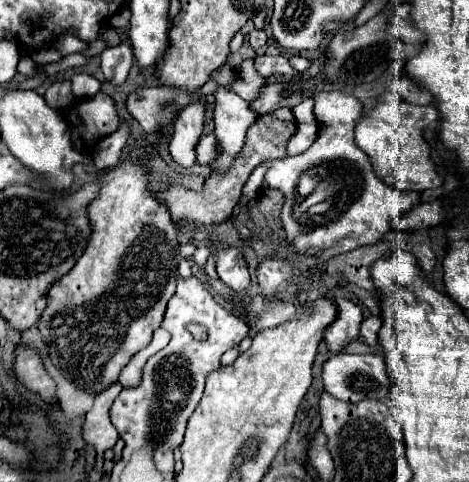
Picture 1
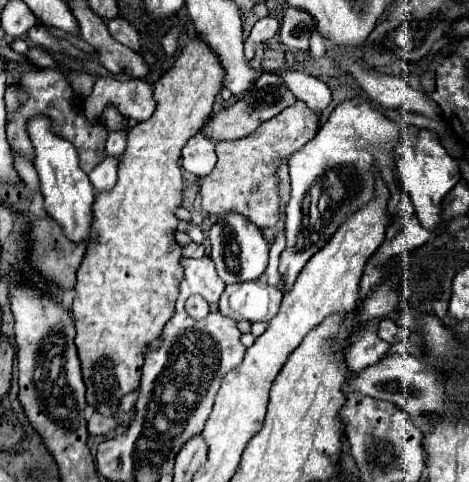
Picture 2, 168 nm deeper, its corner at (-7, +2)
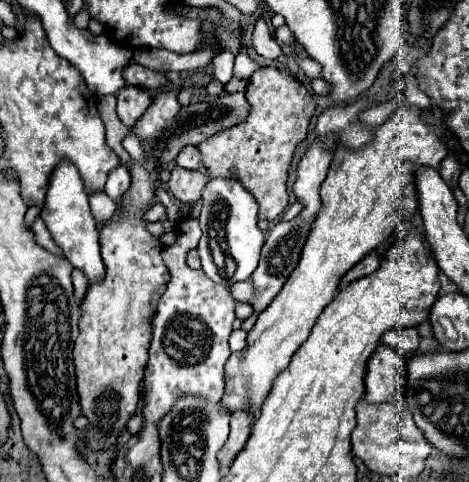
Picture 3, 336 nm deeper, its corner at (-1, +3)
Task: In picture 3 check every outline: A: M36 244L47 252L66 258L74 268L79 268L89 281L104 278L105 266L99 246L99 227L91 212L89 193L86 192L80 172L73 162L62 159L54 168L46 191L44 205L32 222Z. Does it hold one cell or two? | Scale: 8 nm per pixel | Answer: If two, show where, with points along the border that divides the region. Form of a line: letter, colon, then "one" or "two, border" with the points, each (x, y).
A: two, border (39, 215), (50, 237), (63, 255)

